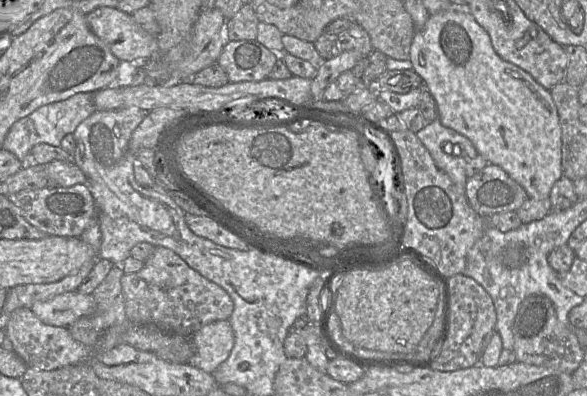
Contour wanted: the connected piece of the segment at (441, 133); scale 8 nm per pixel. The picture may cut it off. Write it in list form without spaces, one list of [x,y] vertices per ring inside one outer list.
[[[439,119],[425,125],[416,136],[428,149],[437,167],[451,178],[459,193],[465,193],[466,165],[480,155],[472,142],[442,125]]]

